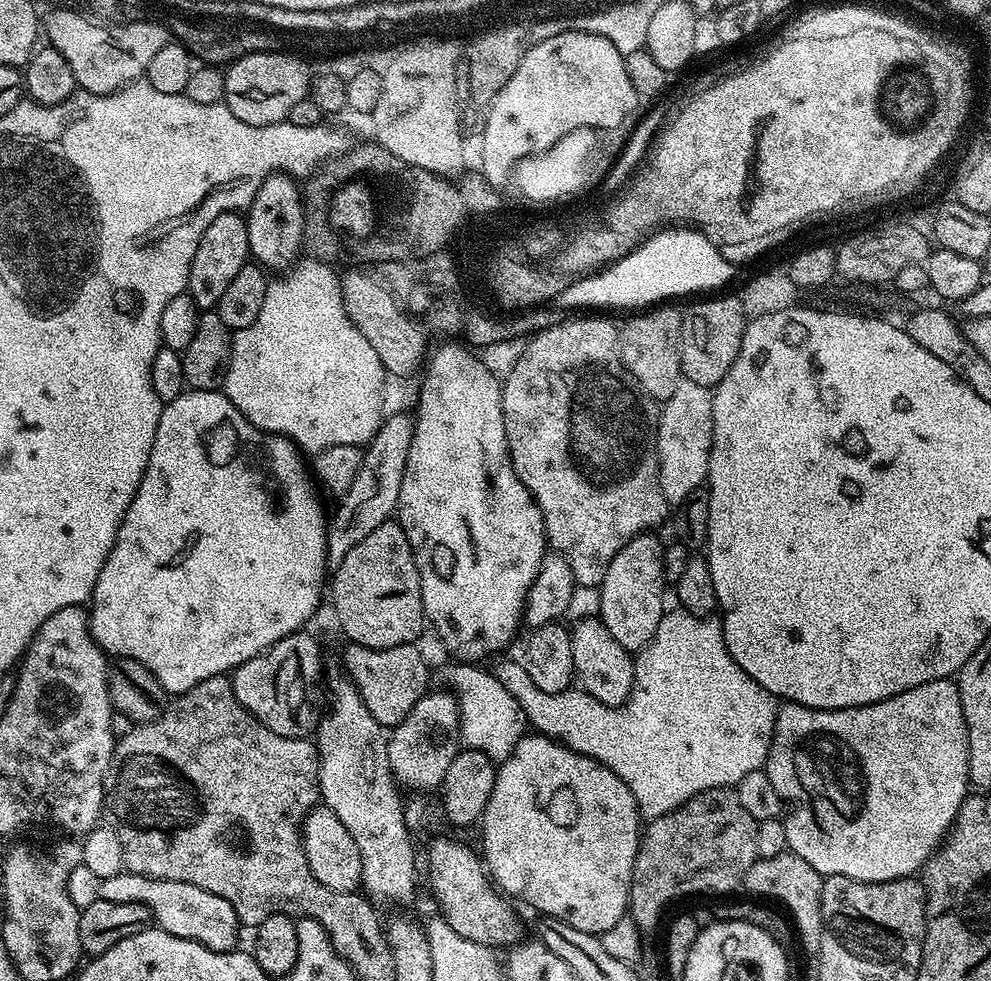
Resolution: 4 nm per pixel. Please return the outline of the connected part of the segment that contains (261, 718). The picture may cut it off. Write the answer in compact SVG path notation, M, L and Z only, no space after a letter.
M308 630L290 634L274 642L274 646L270 646L265 652L259 652L254 658L242 662L231 673L230 679L234 698L238 698L238 702L242 702L242 706L247 708L249 714L258 718L258 722L262 722L262 726L274 730L274 734L308 738L320 725L322 701L326 696L322 687L322 676L320 680L320 644Z

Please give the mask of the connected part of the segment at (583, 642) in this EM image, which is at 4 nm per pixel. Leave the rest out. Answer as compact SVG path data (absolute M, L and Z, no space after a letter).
M595 615L571 625L570 631L570 647L574 653L574 670L579 687L598 698L598 702L602 702L607 708L618 708L627 702L628 695L632 693L636 669L633 653L618 646L618 641L610 635L610 630L606 630L604 623Z

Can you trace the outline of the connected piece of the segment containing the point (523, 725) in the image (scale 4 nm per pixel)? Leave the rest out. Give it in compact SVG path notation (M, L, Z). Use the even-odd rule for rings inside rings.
M452 662L444 672L444 680L460 702L460 742L486 754L493 762L510 758L514 746L527 733L528 723L518 698L502 686L502 682L487 667L472 662Z

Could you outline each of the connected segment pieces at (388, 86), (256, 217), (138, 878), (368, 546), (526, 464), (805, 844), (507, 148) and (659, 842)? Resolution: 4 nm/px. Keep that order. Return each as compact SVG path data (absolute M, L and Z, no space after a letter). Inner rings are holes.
M418 40L404 46L382 48L378 46L367 50L353 50L325 57L314 66L317 75L331 74L349 80L363 69L374 70L383 80L382 96L370 120L376 134L375 141L390 152L391 157L403 165L426 169L442 177L457 177L464 166L464 131L456 110L456 74L462 55L461 43L452 40Z
M287 174L268 176L254 194L254 202L246 210L250 256L265 270L287 270L301 259L304 247L304 208L302 188Z
M127 870L114 874L114 878L100 881L100 899L106 902L138 902L150 910L155 927L166 930L178 938L198 942L215 952L235 952L240 940L242 925L234 914L234 906L202 886L190 886L190 882L170 882L162 878L150 878Z
M395 519L370 530L370 534L342 558L342 566L335 568L330 576L330 596L331 592L336 620L353 644L367 648L416 644L426 629L416 554Z
M588 314L585 320L565 319L558 326L536 333L523 345L523 347L525 346L524 353L517 358L516 365L508 372L508 377L506 375L503 377L500 389L508 453L522 486L526 486L526 490L530 490L530 494L542 514L547 547L555 555L566 558L576 583L581 589L592 588L592 590L599 589L600 584L606 578L606 570L610 570L610 562L614 562L614 554L618 554L618 550L622 550L622 546L626 546L626 542L630 542L636 536L651 533L664 519L665 523L670 516L668 499L662 494L660 463L656 453L660 408L657 401L634 387L631 374L624 369L624 363L620 357L620 333L617 325L612 325L608 320L599 320L596 316L599 315Z
M955 679L935 680L922 686L914 686L914 690L906 690L897 696L879 700L857 708L811 708L801 704L781 703L776 709L774 734L768 751L766 771L770 778L770 786L781 796L786 805L783 817L788 839L788 851L798 858L810 862L821 877L845 876L862 882L890 882L912 878L923 869L924 864L933 852L944 842L952 823L956 820L962 802L970 795L968 782L968 731L966 718L962 714L960 690Z
M569 30L554 38L535 41L525 51L514 78L502 86L498 98L488 111L486 126L482 133L484 157L480 164L484 167L482 176L492 186L509 183L513 168L520 160L554 146L566 134L578 127L616 128L631 112L637 111L638 97L624 65L625 53L619 52L606 38L598 34L586 34Z
M711 788L690 798L681 808L647 821L628 895L630 918L648 934L660 924L660 915L671 900L699 892L728 892L743 881L746 870L758 859L758 821L738 802L731 788Z

